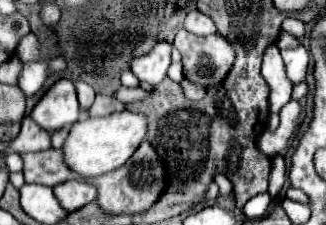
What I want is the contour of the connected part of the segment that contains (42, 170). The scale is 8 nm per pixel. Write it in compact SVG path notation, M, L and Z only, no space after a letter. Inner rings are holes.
M44 150L44 152L30 152L30 154L20 154L24 162L24 178L26 182L34 184L44 184L44 186L56 186L66 180L80 180L78 174L70 172L68 166L62 162L62 152L60 150Z

